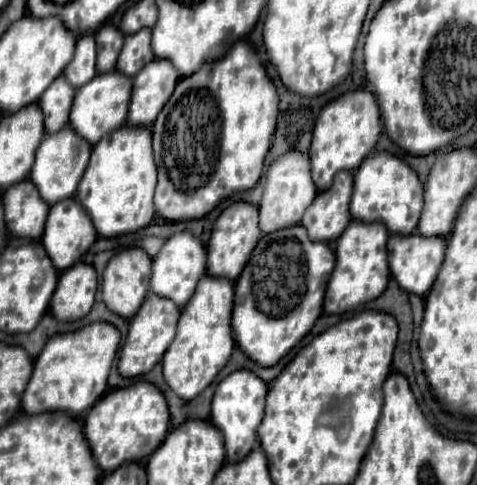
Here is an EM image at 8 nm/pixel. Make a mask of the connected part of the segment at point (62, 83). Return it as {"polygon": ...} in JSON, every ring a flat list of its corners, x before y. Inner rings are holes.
{"polygon":[[61,75,41,95,39,105,45,115,47,133,55,133,57,129,69,123,69,105,73,103,73,93,75,93,75,87,65,79,65,75]]}

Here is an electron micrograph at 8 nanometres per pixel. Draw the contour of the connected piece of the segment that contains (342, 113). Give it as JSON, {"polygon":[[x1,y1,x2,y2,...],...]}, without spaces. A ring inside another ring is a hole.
{"polygon":[[365,89,357,91,347,91,339,99,327,103,313,129,313,141,309,147,309,157,311,157,311,169,313,169,313,181,319,191,329,189,333,177,337,171,355,171,357,165,375,149,377,139,381,135,381,113,379,105,373,93]]}

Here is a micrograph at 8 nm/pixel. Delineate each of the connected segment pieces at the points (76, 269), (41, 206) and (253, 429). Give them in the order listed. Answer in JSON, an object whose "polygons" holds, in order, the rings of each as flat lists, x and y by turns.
{"polygons":[[[79,261,77,265,71,265,61,273,49,311,59,321,81,319,91,311,95,291,97,291,97,273,93,265]],[[25,179,19,181,17,185,11,185,3,193,3,211,5,225,13,235,41,239,49,205,37,193,33,181]],[[237,369,217,385,211,405,211,423,217,425,217,429,221,429,225,437,225,451,229,463,241,461,255,447,257,427,261,423,265,407,265,393,267,393,267,383,249,369]]]}

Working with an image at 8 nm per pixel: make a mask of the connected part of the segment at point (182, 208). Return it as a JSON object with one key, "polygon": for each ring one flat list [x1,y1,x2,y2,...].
{"polygon":[[235,41,223,57,205,61,195,75,179,79,171,99,153,123,153,151,159,171,155,211,165,221,199,219,231,193,255,187,263,171,265,155,271,147,277,113,279,95,275,83,247,41]]}

